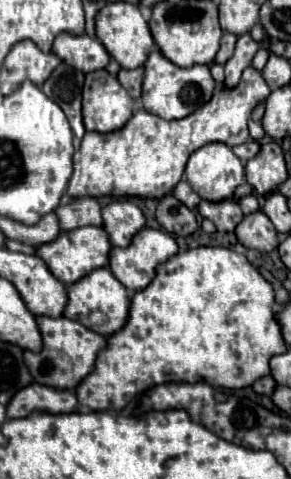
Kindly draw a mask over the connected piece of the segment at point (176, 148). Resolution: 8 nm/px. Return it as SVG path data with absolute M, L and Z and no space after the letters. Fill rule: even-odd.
M248 67L242 83L234 89L216 87L210 103L184 119L164 121L140 109L132 119L114 133L86 133L74 155L74 173L68 183L70 197L154 197L170 193L182 179L188 157L206 143L226 143L228 147L248 141L248 119L252 109L270 95L260 71Z

